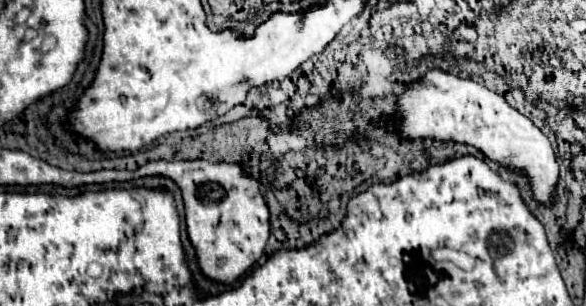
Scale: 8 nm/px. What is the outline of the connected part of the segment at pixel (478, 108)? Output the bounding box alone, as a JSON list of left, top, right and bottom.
[373,68,559,204]

